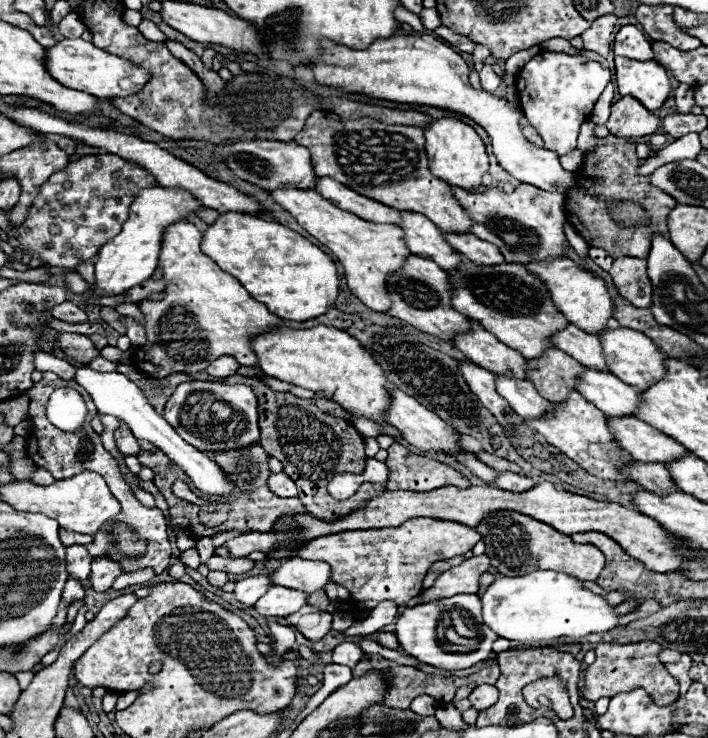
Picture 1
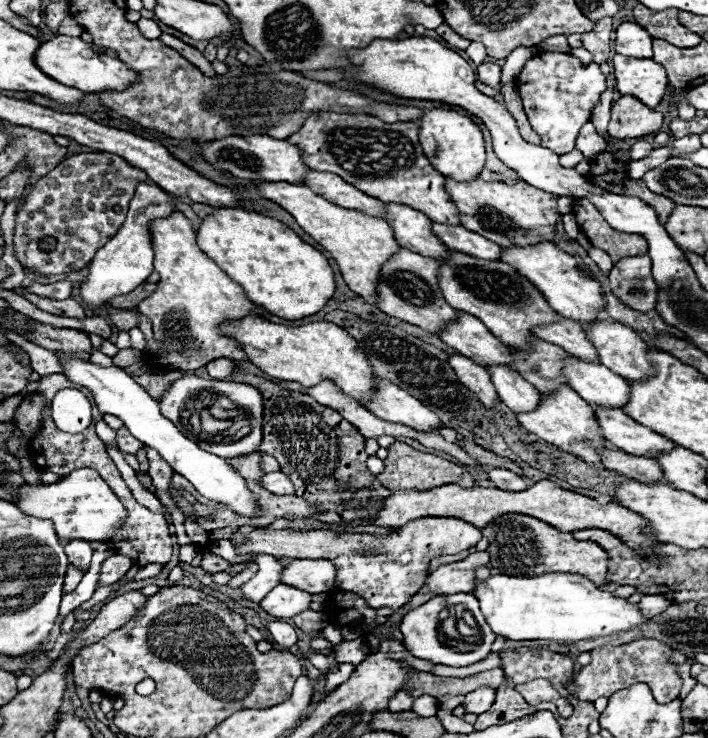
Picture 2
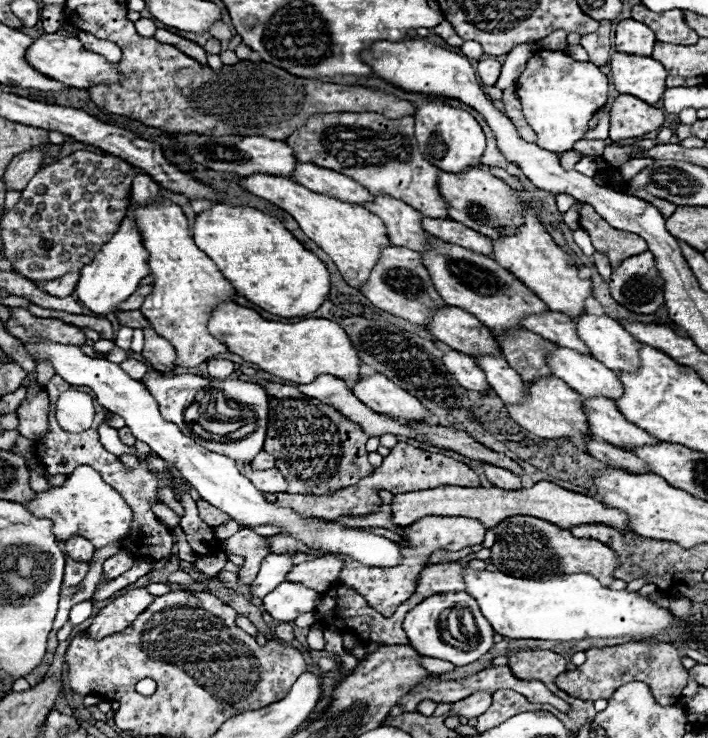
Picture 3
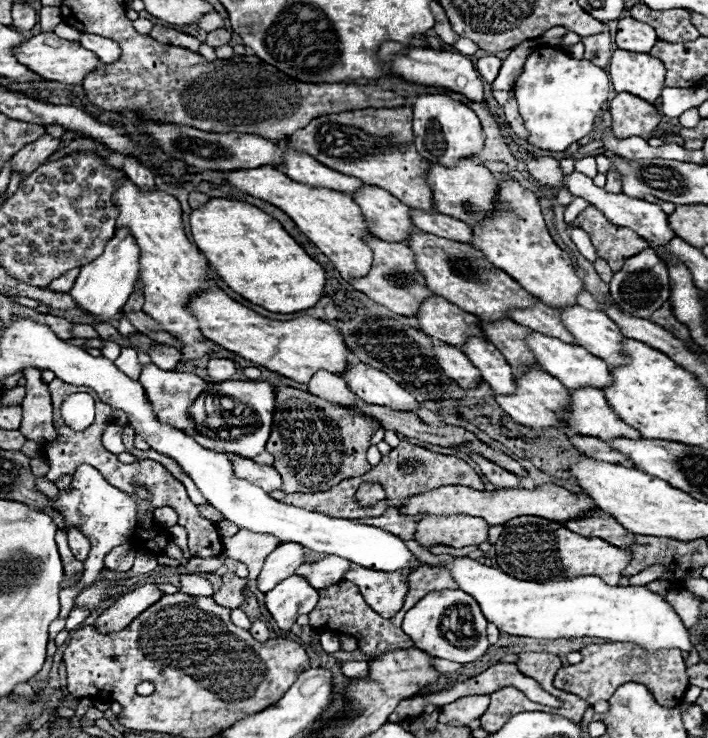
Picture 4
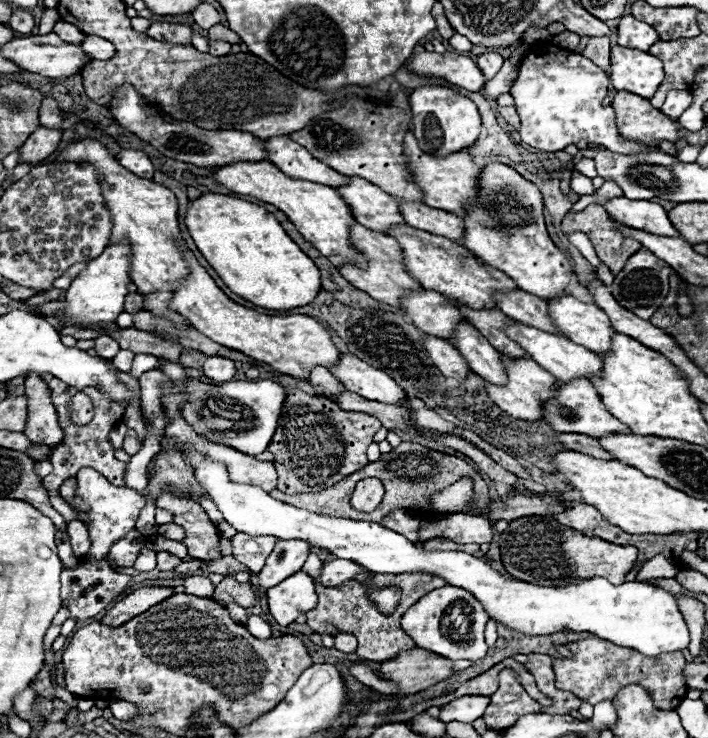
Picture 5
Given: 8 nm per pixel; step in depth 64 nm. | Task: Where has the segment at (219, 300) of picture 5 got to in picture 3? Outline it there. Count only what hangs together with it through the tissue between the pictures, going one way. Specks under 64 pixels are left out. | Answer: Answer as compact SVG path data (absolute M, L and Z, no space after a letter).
M220 302L210 312L206 328L214 338L224 342L230 352L284 380L310 384L318 374L332 374L344 380L352 390L354 380L358 380L360 374L362 360L350 344L350 338L338 324L326 318L304 318L300 322L282 324L264 320L258 312L240 304Z

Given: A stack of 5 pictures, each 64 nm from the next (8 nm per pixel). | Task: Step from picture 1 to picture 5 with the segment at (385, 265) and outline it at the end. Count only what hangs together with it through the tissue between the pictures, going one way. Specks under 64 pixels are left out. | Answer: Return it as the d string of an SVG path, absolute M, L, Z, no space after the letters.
M268 160L234 162L234 164L226 164L226 166L218 166L214 170L214 180L236 194L254 196L254 198L268 202L268 204L276 206L278 210L282 210L288 216L288 220L296 226L296 230L304 236L304 240L308 240L314 248L318 248L334 266L342 264L342 260L356 262L358 266L366 264L366 260L350 248L348 228L350 228L350 220L354 220L354 216L352 216L348 204L340 198L340 194L334 188L324 186L324 184L314 184L308 180L290 178L290 176L282 174Z

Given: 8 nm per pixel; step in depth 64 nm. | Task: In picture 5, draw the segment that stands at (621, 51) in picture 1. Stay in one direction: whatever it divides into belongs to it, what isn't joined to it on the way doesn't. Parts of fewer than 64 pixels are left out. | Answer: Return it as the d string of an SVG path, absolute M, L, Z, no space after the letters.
M634 16L620 18L620 24L618 24L618 44L620 46L634 48L634 50L648 50L658 40L660 36L650 24L640 22Z

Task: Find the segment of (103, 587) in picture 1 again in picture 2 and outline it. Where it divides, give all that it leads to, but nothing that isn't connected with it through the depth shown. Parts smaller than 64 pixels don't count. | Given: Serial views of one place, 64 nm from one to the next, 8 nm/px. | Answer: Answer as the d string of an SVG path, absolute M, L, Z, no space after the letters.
M122 554L110 556L102 564L102 570L100 570L100 586L108 586L108 584L118 582L130 570L130 566L132 566L132 562L128 556L122 556Z

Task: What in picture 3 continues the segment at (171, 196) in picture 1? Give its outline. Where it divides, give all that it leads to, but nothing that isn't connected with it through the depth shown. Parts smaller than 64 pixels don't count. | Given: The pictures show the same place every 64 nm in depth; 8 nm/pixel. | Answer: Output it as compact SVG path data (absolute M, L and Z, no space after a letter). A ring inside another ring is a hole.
M144 172L134 174L134 180L132 180L134 204L146 204L150 200L156 200L158 196L160 196L160 188L148 174L144 174ZM126 218L120 224L120 230L112 236L110 242L102 246L96 258L86 264L80 272L80 280L76 284L76 296L94 314L110 314L116 312L118 306L138 288L140 280L148 276L148 252L142 244L142 238L136 230L134 220Z

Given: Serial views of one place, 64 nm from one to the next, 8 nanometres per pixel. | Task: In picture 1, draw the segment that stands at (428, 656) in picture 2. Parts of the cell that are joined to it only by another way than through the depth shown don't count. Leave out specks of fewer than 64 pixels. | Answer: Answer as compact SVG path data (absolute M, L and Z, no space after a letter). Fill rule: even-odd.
M456 594L452 598L440 598L440 600L432 600L432 602L426 602L426 604L416 604L412 608L406 608L398 622L396 622L396 636L398 636L398 642L400 646L404 648L404 652L408 652L410 656L418 658L420 662L424 664L430 664L430 666L436 666L436 668L444 668L444 670L462 670L462 668L470 668L482 660L488 658L488 654L492 652L492 642L498 638L486 624L484 624L482 617L482 606L480 606L480 598L478 594ZM454 606L462 606L464 610L468 610L472 614L476 624L482 624L480 626L482 632L482 644L480 644L480 650L474 650L474 652L468 652L468 654L458 654L458 652L445 652L441 649L436 633L436 626L438 626L440 612L442 610L452 610Z

